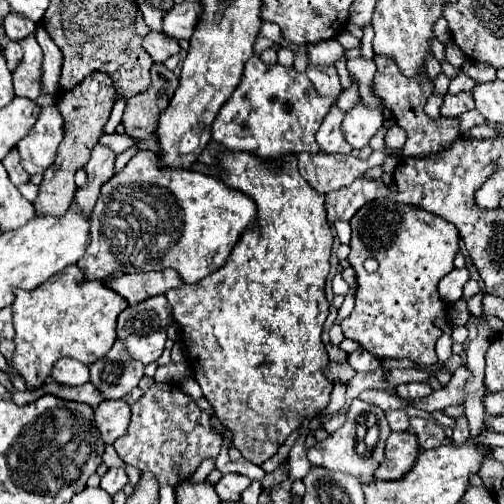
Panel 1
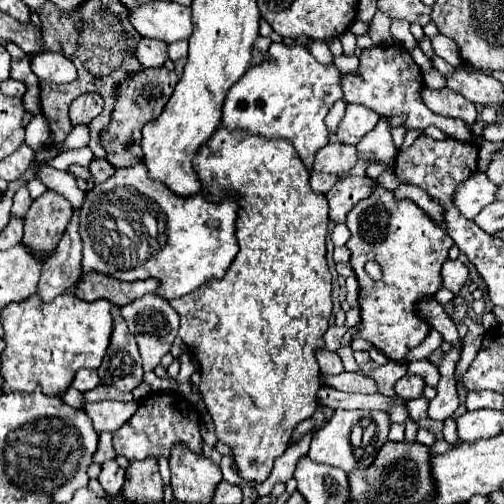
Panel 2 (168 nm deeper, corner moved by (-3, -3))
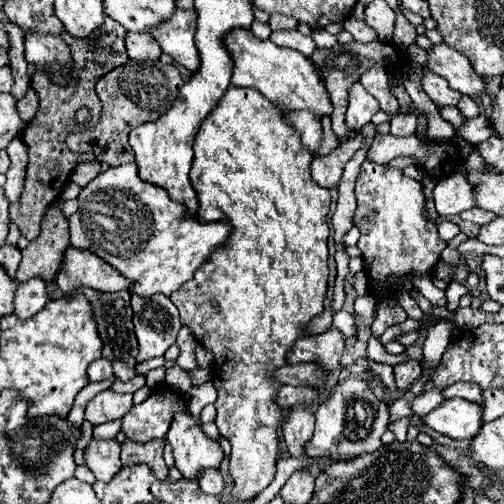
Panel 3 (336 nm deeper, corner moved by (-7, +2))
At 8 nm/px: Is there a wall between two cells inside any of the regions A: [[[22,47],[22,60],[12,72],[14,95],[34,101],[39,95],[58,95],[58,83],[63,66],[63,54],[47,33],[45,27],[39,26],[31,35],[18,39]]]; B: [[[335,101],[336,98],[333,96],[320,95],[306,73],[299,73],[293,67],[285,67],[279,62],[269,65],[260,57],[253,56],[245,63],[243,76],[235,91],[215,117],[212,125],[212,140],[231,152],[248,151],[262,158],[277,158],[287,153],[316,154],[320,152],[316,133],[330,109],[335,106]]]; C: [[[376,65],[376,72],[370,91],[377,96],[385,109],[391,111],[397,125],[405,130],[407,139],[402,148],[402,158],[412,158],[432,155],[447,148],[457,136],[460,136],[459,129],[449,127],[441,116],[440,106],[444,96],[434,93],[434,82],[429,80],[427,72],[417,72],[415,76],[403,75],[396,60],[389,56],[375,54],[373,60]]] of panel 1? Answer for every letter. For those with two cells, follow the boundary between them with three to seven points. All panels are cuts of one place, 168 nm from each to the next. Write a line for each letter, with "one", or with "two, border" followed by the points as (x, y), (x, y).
A: two, border (35, 31), (36, 42), (40, 46), (42, 53), (40, 94)
B: one
C: two, border (433, 91), (426, 98), (422, 108), (433, 118), (441, 117)

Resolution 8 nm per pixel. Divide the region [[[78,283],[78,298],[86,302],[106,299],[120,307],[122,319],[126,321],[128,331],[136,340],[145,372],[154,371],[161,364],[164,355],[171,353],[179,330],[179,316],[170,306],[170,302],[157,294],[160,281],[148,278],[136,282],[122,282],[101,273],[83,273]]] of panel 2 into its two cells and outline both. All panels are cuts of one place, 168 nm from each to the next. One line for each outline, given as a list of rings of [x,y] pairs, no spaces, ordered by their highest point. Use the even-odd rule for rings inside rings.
[[[83,273],[76,290],[78,298],[86,302],[106,299],[115,306],[124,307],[148,293],[157,293],[160,281],[148,278],[136,282],[122,282],[101,273]]]
[[[148,293],[142,298],[120,307],[122,319],[126,321],[128,331],[135,338],[145,372],[154,371],[161,364],[165,354],[171,353],[172,345],[179,330],[178,313],[170,306],[166,298],[161,298],[157,293]]]

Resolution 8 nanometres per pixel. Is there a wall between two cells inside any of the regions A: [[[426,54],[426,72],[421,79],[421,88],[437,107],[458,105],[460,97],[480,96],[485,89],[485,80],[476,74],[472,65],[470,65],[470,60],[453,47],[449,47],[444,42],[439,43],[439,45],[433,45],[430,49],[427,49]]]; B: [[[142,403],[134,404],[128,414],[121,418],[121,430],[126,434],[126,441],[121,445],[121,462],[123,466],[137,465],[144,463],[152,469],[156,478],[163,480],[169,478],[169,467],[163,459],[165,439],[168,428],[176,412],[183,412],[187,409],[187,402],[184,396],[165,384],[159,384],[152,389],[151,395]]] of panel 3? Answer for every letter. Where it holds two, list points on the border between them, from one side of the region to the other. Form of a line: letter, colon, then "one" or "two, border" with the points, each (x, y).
A: two, border (426, 71), (435, 72), (451, 88), (463, 95)
B: two, border (127, 439), (137, 442), (144, 442), (150, 439), (164, 440)

